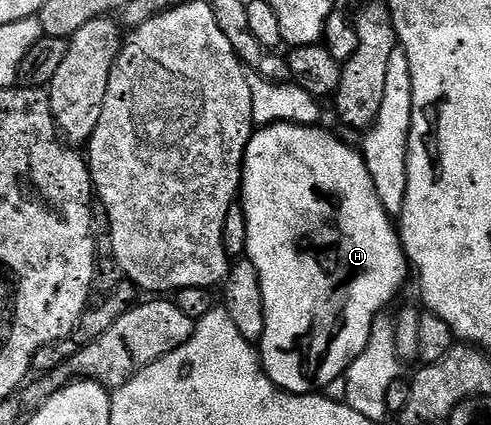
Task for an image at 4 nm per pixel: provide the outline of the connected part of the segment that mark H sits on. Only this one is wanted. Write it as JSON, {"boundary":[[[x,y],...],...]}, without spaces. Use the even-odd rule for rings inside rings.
{"boundary":[[[274,123],[272,127],[258,128],[252,134],[249,145],[247,146],[247,152],[243,158],[243,182],[241,184],[241,206],[245,213],[245,219],[247,221],[247,253],[246,258],[250,259],[251,264],[257,269],[257,273],[261,277],[261,297],[263,298],[263,304],[265,305],[265,333],[263,338],[259,340],[257,344],[257,350],[259,352],[260,359],[263,360],[263,371],[275,382],[275,386],[287,391],[291,395],[310,395],[312,392],[319,393],[329,385],[331,381],[341,378],[345,375],[348,367],[353,365],[354,359],[358,355],[366,350],[367,343],[370,340],[371,330],[375,324],[376,319],[380,315],[384,314],[386,303],[391,303],[395,299],[395,294],[403,287],[403,282],[407,279],[407,271],[409,275],[409,260],[407,254],[403,252],[403,242],[399,239],[399,233],[396,224],[393,222],[392,216],[388,215],[385,205],[381,205],[381,197],[377,197],[377,189],[375,188],[375,182],[373,177],[369,173],[367,168],[367,162],[363,160],[362,150],[350,147],[347,143],[342,143],[335,135],[330,135],[327,131],[322,131],[322,126],[316,125],[314,127],[301,127],[296,123]]]}

